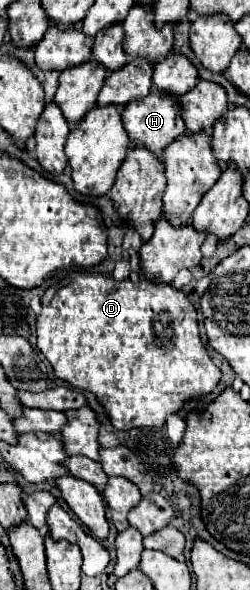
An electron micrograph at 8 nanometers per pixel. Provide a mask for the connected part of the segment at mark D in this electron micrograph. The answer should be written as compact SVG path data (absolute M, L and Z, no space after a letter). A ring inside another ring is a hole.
M69 272L67 278L65 278L65 284L61 288L49 288L45 290L43 298L41 298L41 304L43 304L43 312L41 316L37 318L37 348L43 352L43 356L51 362L53 366L53 372L59 380L65 380L69 382L73 388L79 388L79 390L89 390L95 394L95 398L99 400L99 404L105 408L111 424L117 428L117 430L131 430L131 428L159 428L165 424L167 416L169 414L177 414L185 402L193 400L193 398L201 398L201 396L207 396L221 380L221 370L211 362L209 358L209 352L207 348L203 346L201 342L201 336L199 336L199 326L197 326L197 312L193 308L193 304L187 300L187 296L181 292L181 290L175 290L173 286L169 284L163 284L163 286L157 286L157 284L151 284L149 280L139 280L139 282L133 282L133 280L113 280L113 278L107 278L103 274L93 274L93 272Z

